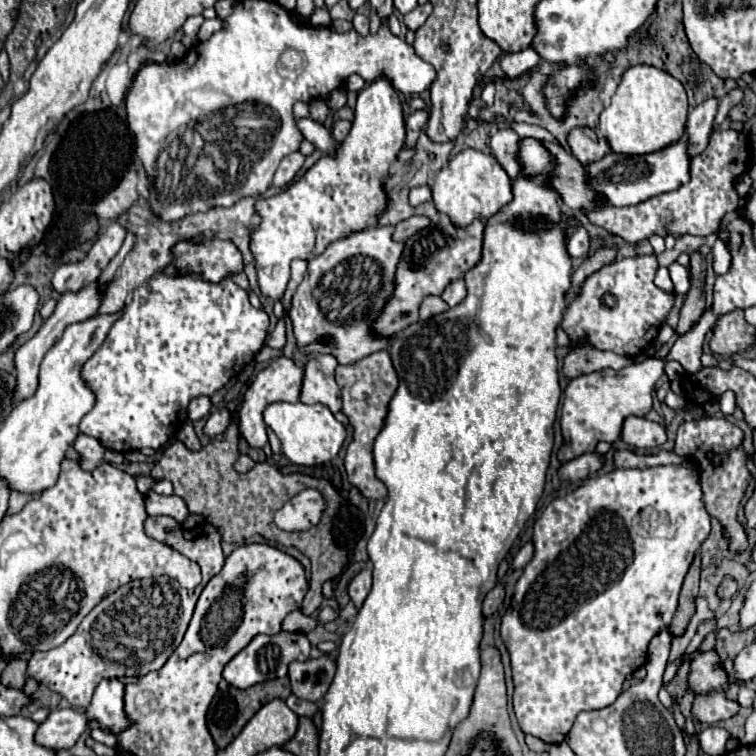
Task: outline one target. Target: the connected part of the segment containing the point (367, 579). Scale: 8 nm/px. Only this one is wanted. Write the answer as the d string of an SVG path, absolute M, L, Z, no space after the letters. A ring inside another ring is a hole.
M368 564L364 570L360 570L360 572L352 578L352 582L350 582L350 586L348 586L348 594L350 594L352 602L356 604L356 608L360 608L360 606L364 604L370 588L372 588L372 566Z

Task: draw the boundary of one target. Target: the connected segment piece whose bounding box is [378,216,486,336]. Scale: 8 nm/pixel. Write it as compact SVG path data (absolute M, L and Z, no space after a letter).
M446 216L438 224L432 224L420 232L416 232L410 240L406 240L402 258L396 270L394 296L378 320L378 332L384 336L396 336L410 324L418 320L418 306L426 296L442 296L448 284L462 278L468 270L480 264L482 260L482 242L484 242L486 220L476 220L474 224L460 228L454 226Z

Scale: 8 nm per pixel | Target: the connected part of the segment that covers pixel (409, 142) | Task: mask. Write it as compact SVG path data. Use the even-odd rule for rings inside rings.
M416 110L414 114L410 114L406 118L406 146L414 146L416 140L420 138L420 134L424 132L426 124L428 124L430 112L428 110Z

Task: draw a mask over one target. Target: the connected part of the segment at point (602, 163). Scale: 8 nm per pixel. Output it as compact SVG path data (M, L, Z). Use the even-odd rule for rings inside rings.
M684 140L662 148L644 156L622 156L622 154L606 154L604 158L584 164L586 182L596 194L596 198L604 200L606 206L632 206L652 196L670 192L688 180L688 164L690 156L686 154Z

